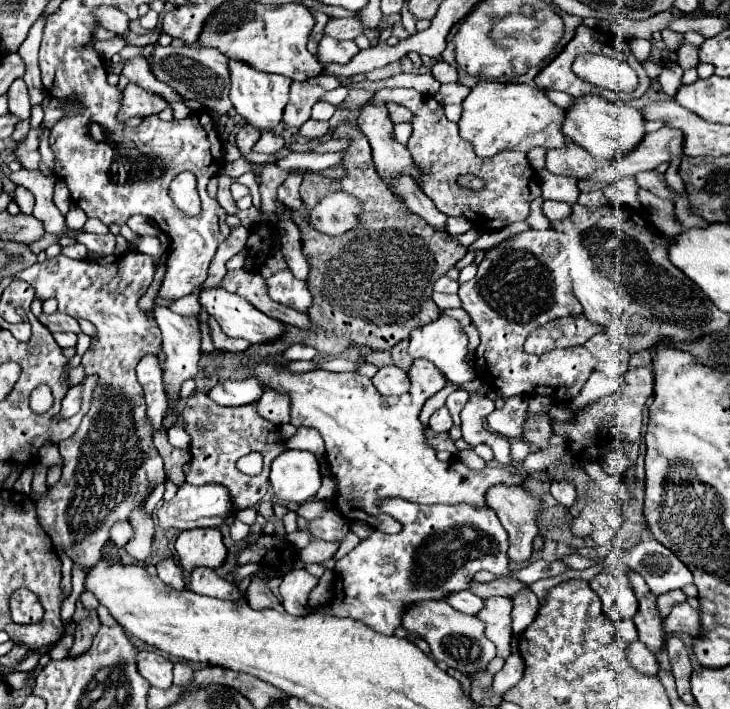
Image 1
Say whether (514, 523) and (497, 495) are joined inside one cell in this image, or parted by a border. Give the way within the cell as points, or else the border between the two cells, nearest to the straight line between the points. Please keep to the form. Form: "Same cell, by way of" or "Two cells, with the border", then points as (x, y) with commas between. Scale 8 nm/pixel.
Same cell, by way of (514, 520)

